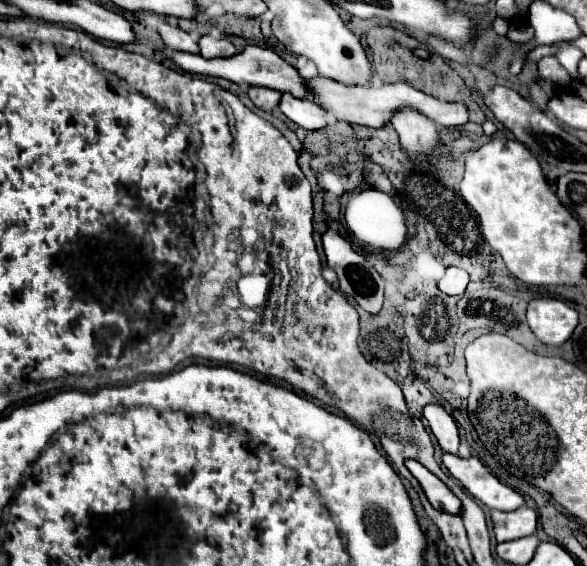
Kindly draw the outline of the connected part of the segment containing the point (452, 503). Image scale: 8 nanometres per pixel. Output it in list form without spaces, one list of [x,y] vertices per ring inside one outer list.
[[[406,461],[406,467],[422,485],[422,491],[426,493],[430,505],[434,505],[436,509],[442,509],[446,513],[458,513],[460,515],[460,507],[462,507],[460,501],[454,497],[454,493],[436,475],[432,475],[418,461]]]

